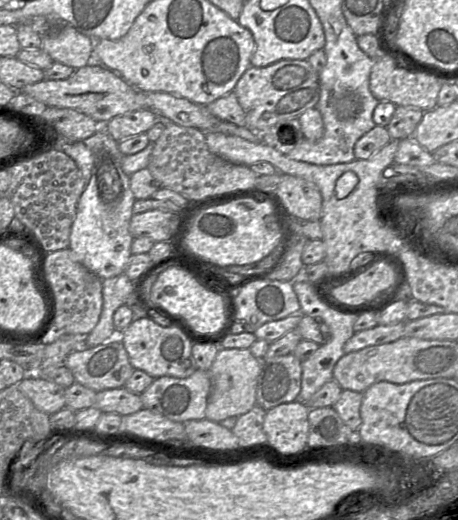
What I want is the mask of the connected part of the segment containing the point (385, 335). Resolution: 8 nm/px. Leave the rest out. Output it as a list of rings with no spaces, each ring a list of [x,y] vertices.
[[[404,322],[380,325],[354,333],[344,345],[344,353],[348,354],[368,346],[394,342],[404,337]]]

